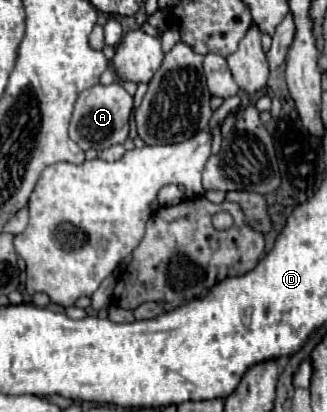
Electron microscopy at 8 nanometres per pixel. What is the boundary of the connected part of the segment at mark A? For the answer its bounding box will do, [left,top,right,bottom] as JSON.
[69,82,133,154]

